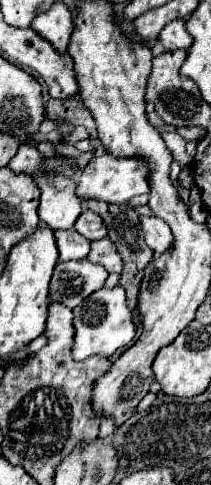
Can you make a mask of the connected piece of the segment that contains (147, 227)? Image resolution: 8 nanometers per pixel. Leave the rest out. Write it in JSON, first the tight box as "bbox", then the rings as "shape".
{"bbox":[141,217,173,255],"shape":[[[141,217],[141,227],[143,227],[143,233],[145,233],[145,243],[157,255],[171,247],[173,235],[171,235],[171,229],[165,221],[161,221],[157,217]]]}

